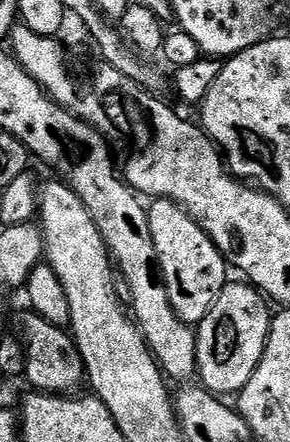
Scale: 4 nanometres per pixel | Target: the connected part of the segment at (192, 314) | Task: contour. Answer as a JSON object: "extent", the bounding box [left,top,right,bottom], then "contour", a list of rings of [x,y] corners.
{"extent":[147,198,229,324],"contour":[[[156,198],[147,206],[147,215],[149,232],[153,232],[153,244],[157,248],[159,267],[165,280],[165,292],[169,292],[169,304],[182,322],[198,324],[203,321],[209,308],[213,308],[217,296],[221,296],[221,292],[227,287],[229,263],[213,244],[213,240],[209,240],[207,233],[177,203],[170,202],[168,198]]]}

